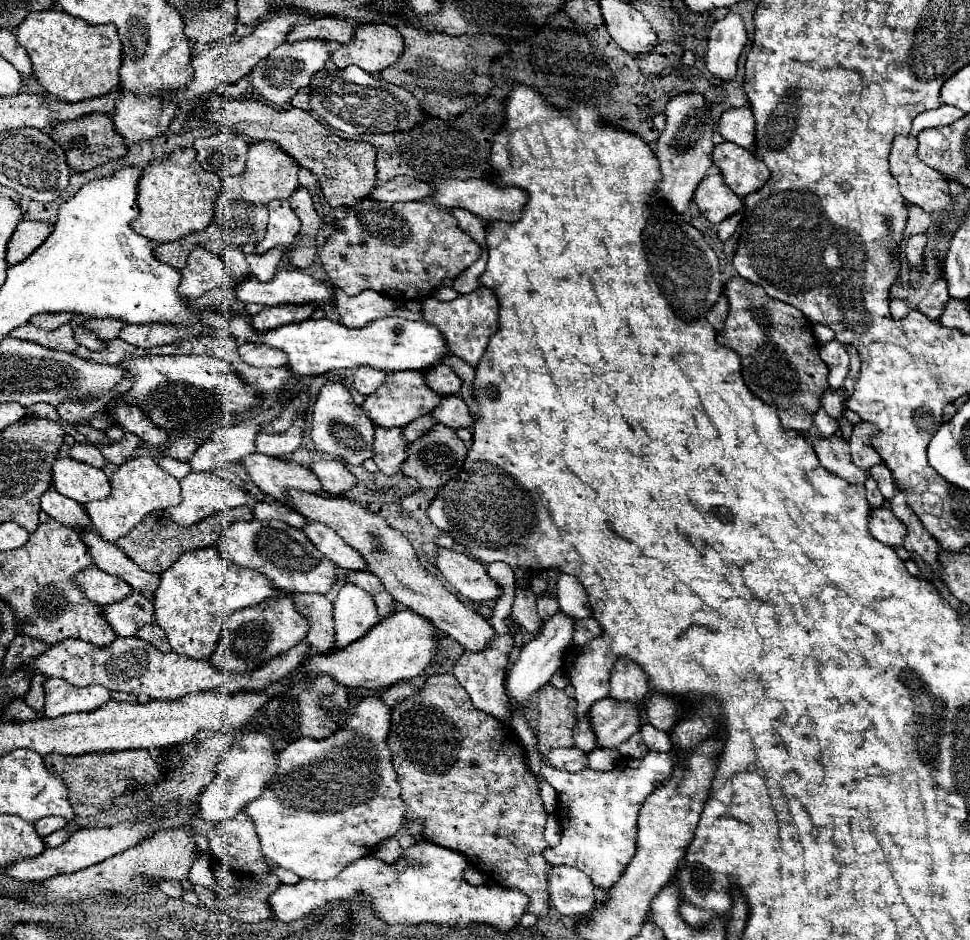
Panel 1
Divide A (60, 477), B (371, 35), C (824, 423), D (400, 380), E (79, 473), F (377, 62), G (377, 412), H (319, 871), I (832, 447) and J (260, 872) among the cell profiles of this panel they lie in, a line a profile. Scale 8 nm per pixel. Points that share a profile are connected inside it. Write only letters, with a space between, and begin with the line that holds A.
A E
B F
C
D G
H
I
J

